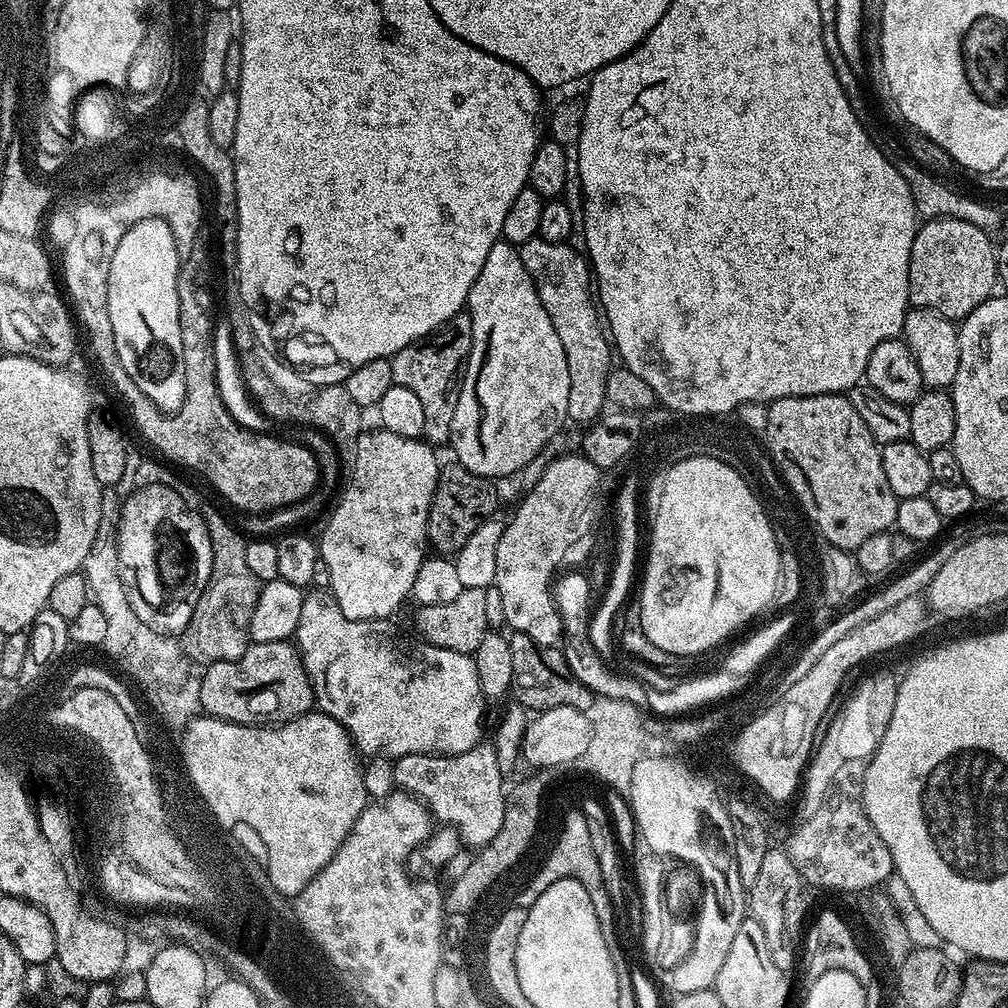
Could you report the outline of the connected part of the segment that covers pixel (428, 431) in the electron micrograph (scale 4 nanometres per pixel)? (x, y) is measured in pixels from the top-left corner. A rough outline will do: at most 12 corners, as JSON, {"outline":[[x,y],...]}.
{"outline":[[461,310],[390,357],[422,402],[423,439],[452,439],[471,349]]}

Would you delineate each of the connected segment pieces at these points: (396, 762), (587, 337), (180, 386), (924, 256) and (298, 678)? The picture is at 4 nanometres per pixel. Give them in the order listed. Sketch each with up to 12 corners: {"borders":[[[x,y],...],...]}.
{"borders":[[[495,743],[406,754],[392,783],[472,850],[503,824]],[[539,235],[519,245],[570,366],[568,420],[606,408],[614,348],[589,261]],[[133,222],[108,267],[116,364],[169,414],[186,394],[170,226]],[[928,218],[908,302],[959,322],[998,288],[989,231]],[[249,643],[199,677],[200,707],[275,726],[313,711],[295,643]]]}

